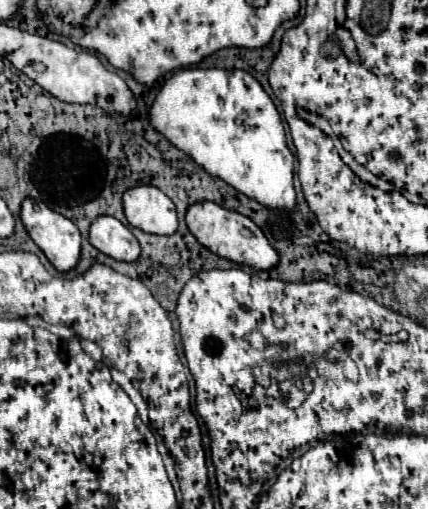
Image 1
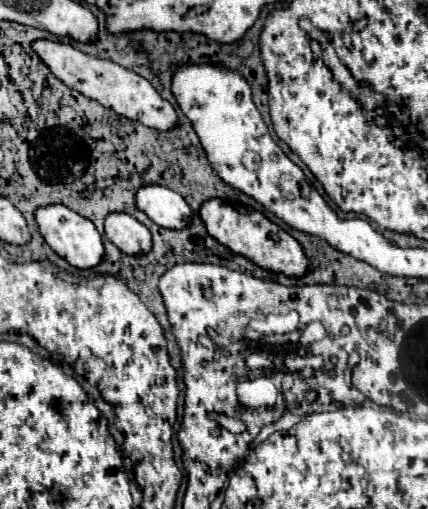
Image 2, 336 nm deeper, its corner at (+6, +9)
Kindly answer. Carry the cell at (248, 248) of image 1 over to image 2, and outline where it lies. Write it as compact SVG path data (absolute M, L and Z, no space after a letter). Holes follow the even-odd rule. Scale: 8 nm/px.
M210 199L202 205L200 217L202 217L208 233L212 233L212 237L216 241L226 245L234 253L244 255L252 263L260 265L262 269L268 269L274 273L284 273L286 277L304 277L306 275L308 257L304 255L302 245L282 227L278 227L268 217L264 217L260 211L250 211L250 215L242 215L232 205L222 203L220 199Z

